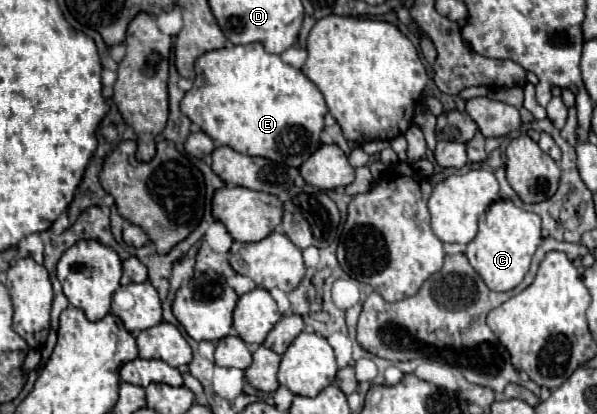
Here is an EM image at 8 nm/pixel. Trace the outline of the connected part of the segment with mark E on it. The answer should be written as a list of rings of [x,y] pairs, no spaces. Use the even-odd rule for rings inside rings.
[[[259,42],[205,52],[195,60],[195,74],[193,88],[185,92],[181,100],[181,112],[205,134],[209,134],[217,146],[229,146],[241,154],[263,156],[295,168],[299,168],[301,162],[305,162],[305,158],[321,146],[319,134],[327,114],[323,94],[301,70],[289,66],[277,54],[265,52]]]

